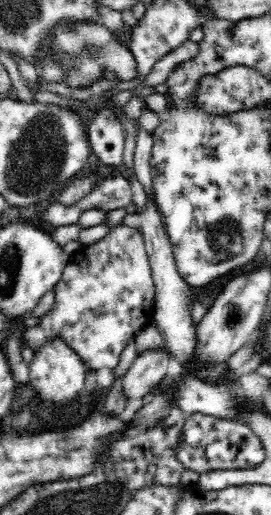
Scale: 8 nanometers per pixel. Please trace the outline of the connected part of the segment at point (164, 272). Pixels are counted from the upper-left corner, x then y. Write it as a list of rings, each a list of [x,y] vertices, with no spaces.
[[[152,200],[147,202],[146,208],[141,213],[126,213],[123,224],[138,229],[142,233],[150,269],[152,269],[152,282],[155,292],[152,321],[157,326],[160,337],[165,342],[171,356],[185,371],[196,373],[196,378],[200,379],[201,382],[206,382],[217,388],[232,384],[235,374],[229,369],[227,360],[220,362],[220,364],[214,364],[214,366],[197,360],[195,351],[197,347],[197,325],[192,321],[192,315],[190,314],[190,285],[180,276],[177,269],[172,242],[170,242],[170,237],[166,234],[162,217],[155,202]]]

